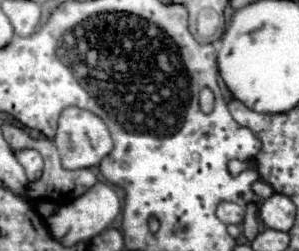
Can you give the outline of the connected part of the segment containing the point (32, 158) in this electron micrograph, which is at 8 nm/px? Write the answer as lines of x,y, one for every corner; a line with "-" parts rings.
23,150
17,154
19,164
25,168
25,174
29,180
37,180
43,172
43,158
37,150

